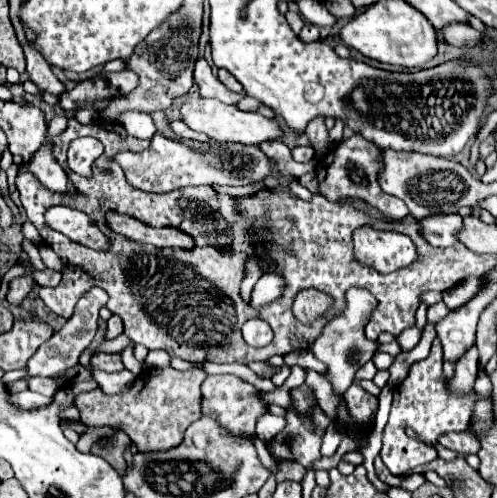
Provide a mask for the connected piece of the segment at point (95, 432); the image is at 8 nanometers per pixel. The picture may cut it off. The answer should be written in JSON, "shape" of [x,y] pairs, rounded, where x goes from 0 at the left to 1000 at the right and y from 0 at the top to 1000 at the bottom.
{"shape":[[[173,855],[173,865],[161,873],[157,890],[153,890],[153,898],[161,902],[161,906],[169,906],[169,910],[177,910],[181,906],[181,898],[185,898],[185,890],[197,882],[197,878],[213,878],[217,873],[225,873],[237,867],[239,861],[225,859],[217,855],[209,857],[179,857]]]}

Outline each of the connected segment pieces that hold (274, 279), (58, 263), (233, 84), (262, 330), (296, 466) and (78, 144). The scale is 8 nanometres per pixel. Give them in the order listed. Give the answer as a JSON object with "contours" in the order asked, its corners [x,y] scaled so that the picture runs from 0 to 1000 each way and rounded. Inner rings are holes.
{"contours":[[[[551,544],[531,548],[507,584],[507,616],[519,620],[547,608],[551,600],[563,600],[571,588],[571,576],[575,576],[571,552],[551,548]]],[[[89,492],[80,500],[80,516],[85,516],[85,524],[89,524],[89,532],[97,540],[109,540],[109,544],[121,544],[125,540],[125,520],[105,500],[97,500],[97,492]]],[[[443,139],[443,143],[439,143],[439,159],[443,159],[463,183],[471,183],[471,187],[491,187],[487,171],[483,171],[483,167],[479,167],[455,139]]],[[[507,637],[487,653],[487,677],[503,697],[535,697],[551,681],[551,665],[531,641]]],[[[571,926],[563,930],[563,946],[555,950],[555,966],[604,966],[612,958],[616,942],[604,934],[604,930],[592,930],[592,926]]],[[[157,275],[137,299],[137,335],[169,355],[181,355],[185,327],[209,307],[209,291],[193,275]]]]}

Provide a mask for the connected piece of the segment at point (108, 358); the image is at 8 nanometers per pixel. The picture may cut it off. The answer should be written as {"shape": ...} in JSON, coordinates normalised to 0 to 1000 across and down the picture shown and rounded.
{"shape":[[[193,709],[193,713],[185,713],[181,729],[185,729],[185,737],[193,737],[193,741],[205,741],[205,745],[213,745],[213,749],[225,749],[225,745],[245,745],[245,741],[249,741],[241,713]]]}

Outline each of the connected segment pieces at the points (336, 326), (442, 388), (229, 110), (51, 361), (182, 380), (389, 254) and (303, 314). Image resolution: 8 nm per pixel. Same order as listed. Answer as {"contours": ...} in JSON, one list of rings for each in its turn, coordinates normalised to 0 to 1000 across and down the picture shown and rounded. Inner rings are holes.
{"contours":[[[[708,576],[700,580],[696,588],[696,604],[700,604],[700,616],[696,624],[668,641],[656,657],[652,657],[652,669],[632,685],[628,693],[628,709],[640,725],[648,725],[656,733],[656,749],[652,757],[668,769],[672,777],[672,793],[692,793],[692,785],[712,769],[712,757],[716,757],[716,745],[740,725],[748,721],[748,713],[757,709],[757,689],[753,685],[740,685],[736,673],[732,673],[732,657],[748,633],[748,624],[757,620],[761,604],[757,596],[748,596],[748,588],[740,588],[736,580],[720,580],[720,576]]],[[[873,681],[865,713],[849,725],[837,725],[825,737],[821,757],[793,781],[789,825],[769,865],[769,906],[765,906],[765,918],[773,934],[785,942],[785,950],[809,954],[841,934],[873,926],[881,918],[873,894],[881,890],[885,873],[942,861],[954,805],[958,805],[958,789],[930,801],[913,797],[913,789],[901,789],[889,753],[889,693],[885,681]],[[813,861],[829,861],[837,869],[833,890],[813,890]]],[[[382,195],[374,207],[362,215],[362,235],[366,243],[402,267],[414,267],[431,283],[447,287],[491,287],[491,291],[519,291],[539,279],[563,279],[567,263],[551,239],[535,239],[523,227],[491,227],[479,215],[451,211],[435,199],[414,199],[414,195]]],[[[185,576],[181,584],[173,584],[157,608],[153,608],[153,620],[145,629],[145,637],[137,641],[137,649],[117,665],[109,669],[93,689],[80,693],[80,701],[60,717],[56,725],[56,737],[52,737],[52,757],[48,761],[36,761],[36,765],[24,765],[16,769],[16,781],[20,789],[40,789],[48,781],[56,781],[56,761],[60,757],[72,757],[72,753],[85,753],[85,757],[105,757],[105,753],[117,753],[141,737],[149,737],[157,729],[157,717],[161,709],[181,693],[189,669],[193,669],[193,653],[197,653],[197,624],[213,612],[213,584],[201,580],[201,576]]],[[[346,737],[294,741],[274,757],[270,773],[237,793],[213,793],[205,781],[157,789],[149,813],[161,825],[161,841],[173,853],[229,853],[249,861],[274,890],[282,910],[338,906],[366,890],[370,865],[402,841],[406,789],[402,773],[414,749],[402,741],[354,745]]],[[[732,452],[708,468],[708,484],[716,524],[765,548],[789,548],[837,524],[833,484],[801,464],[769,464]]],[[[608,580],[600,584],[596,600],[588,612],[592,637],[612,649],[624,653],[628,645],[636,645],[640,637],[648,637],[664,616],[668,616],[668,592],[644,580]]]]}

